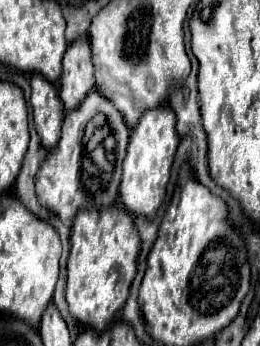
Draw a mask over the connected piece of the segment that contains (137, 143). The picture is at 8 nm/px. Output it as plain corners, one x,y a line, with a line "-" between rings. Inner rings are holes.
159,106
147,110
139,124
131,130
127,156
123,160
123,180
119,186
119,200
127,212
145,216
149,220
155,218
171,176
171,166
175,160
175,152
179,146
179,136
175,130
175,114
169,106

